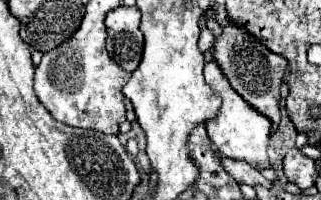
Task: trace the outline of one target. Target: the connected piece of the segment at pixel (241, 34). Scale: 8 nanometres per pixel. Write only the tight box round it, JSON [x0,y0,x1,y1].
[215,23,287,133]

